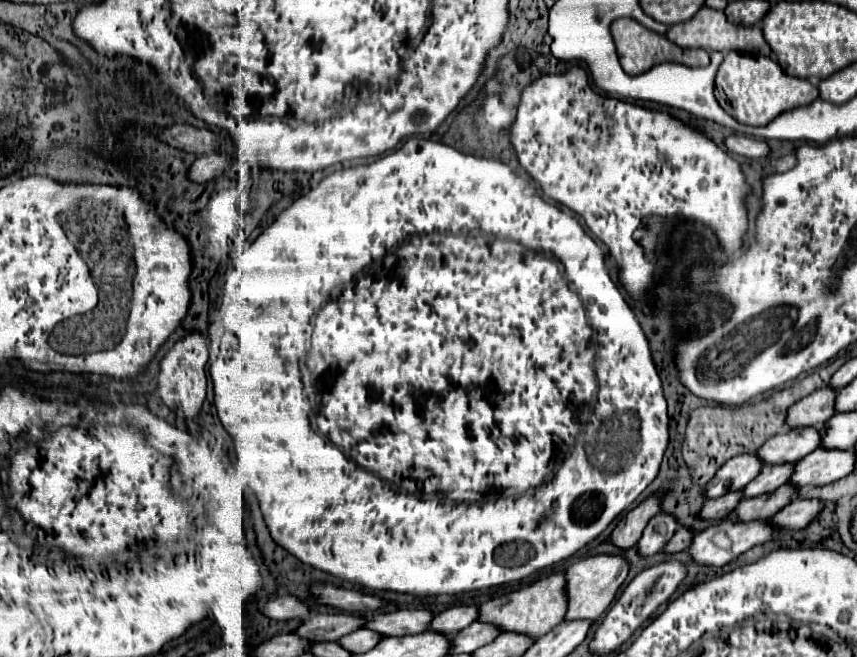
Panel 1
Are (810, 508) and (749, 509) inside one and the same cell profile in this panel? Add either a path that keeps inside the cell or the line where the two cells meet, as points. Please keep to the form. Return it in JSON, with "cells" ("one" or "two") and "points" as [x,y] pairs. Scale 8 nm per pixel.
{"cells":"two","points":[[769,520],[779,513],[785,505],[789,505],[791,501],[797,500],[802,496]]}

